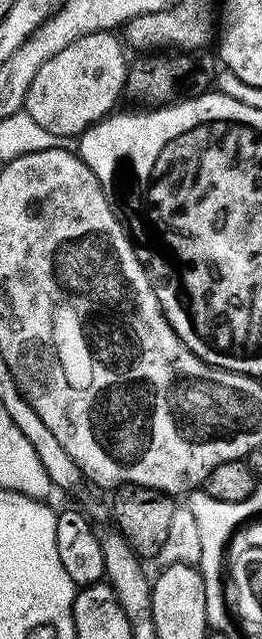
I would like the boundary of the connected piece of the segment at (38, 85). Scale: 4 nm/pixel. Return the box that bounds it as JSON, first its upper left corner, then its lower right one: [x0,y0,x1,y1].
[23,32,130,138]

